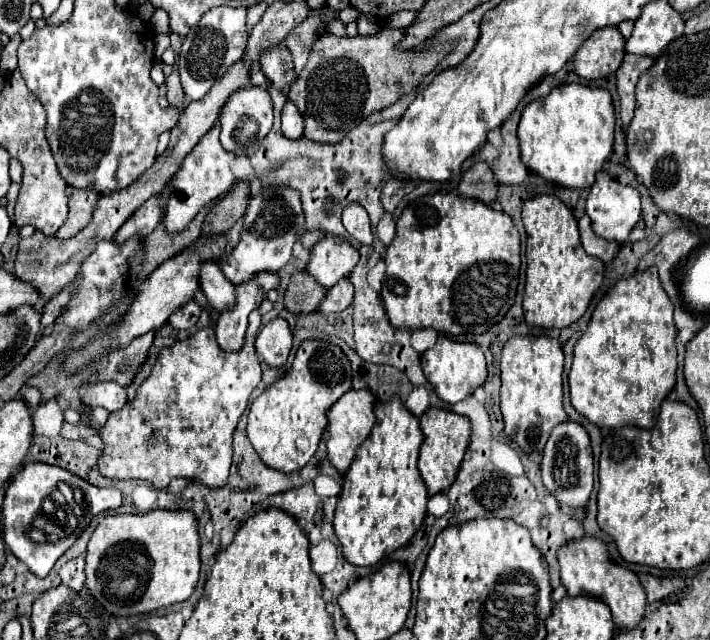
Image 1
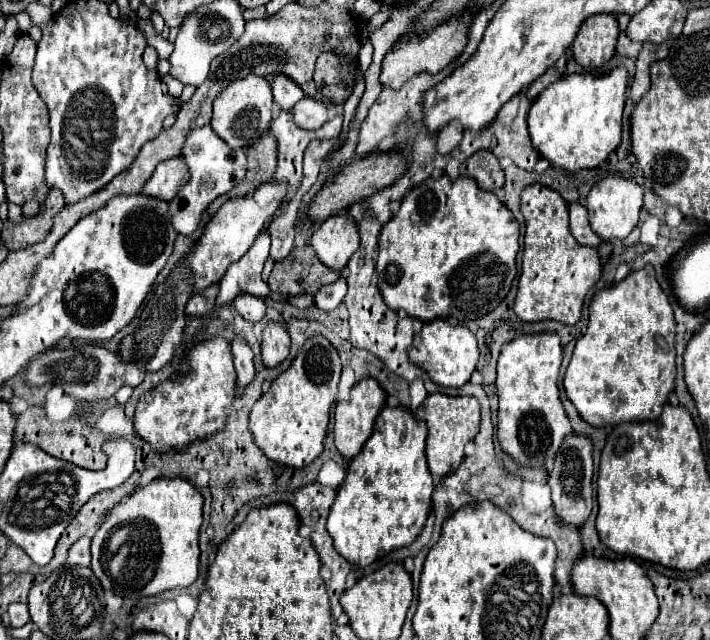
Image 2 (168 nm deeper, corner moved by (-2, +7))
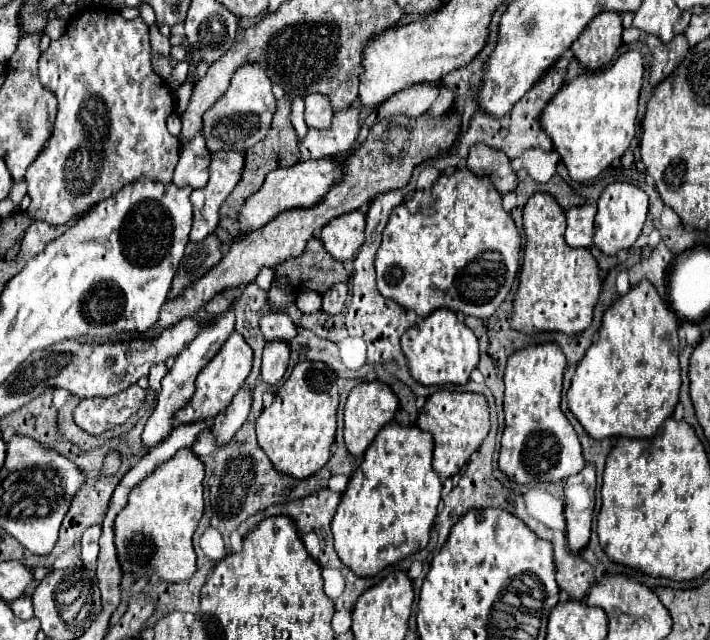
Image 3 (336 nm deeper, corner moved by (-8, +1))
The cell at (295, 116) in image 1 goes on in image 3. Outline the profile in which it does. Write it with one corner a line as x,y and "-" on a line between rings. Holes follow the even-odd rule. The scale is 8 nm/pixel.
312,93
304,97
306,103
306,111
304,111
304,119
308,123
308,127
316,127
316,129
328,129
332,123
332,105
330,99
320,95
320,93

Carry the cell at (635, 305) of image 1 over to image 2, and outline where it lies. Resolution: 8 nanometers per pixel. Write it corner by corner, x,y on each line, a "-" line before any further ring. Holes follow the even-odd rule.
652,265
632,271
620,283
598,291
590,303
590,323
586,333
574,347
572,361
566,369
564,389
568,399
578,409
580,417
594,427
618,425
624,421
650,421
658,419
662,405
668,401
676,379
676,349
674,333
676,321
666,293
656,281

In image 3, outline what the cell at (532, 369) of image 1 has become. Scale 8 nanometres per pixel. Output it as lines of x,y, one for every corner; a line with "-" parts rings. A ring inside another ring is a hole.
556,343
530,345
510,355
504,371
506,427
500,441
498,469
514,483
560,483
586,465
580,439
560,409
566,357

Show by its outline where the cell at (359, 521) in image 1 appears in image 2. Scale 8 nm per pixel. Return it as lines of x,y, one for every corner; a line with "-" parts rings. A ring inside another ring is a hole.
386,405
380,411
370,439
364,443
362,451
354,459
350,459
346,479
338,487
338,497
330,509
326,525
334,539
336,551
346,561
358,567
366,567
378,559
380,551
390,553
394,549
406,547
420,535
430,511
430,499
434,491
434,477
426,465
424,445
426,445
426,423
418,421
410,409
402,405
398,407

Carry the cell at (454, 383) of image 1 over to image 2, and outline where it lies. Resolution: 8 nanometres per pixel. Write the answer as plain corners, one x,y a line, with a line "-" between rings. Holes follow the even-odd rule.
434,319
424,323
422,331
414,335
414,343
410,349
410,361
420,369
424,369
436,385
454,387
454,389
470,381
470,375
476,371
478,357
480,351
474,333
468,327
456,325
448,319

